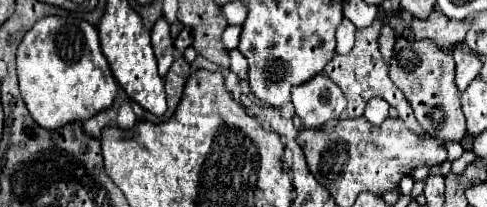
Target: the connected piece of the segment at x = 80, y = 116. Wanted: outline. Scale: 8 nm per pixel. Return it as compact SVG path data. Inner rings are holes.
M46 16L22 38L16 52L16 72L30 116L48 130L74 120L86 120L110 108L118 82L100 50L98 30L80 18Z

